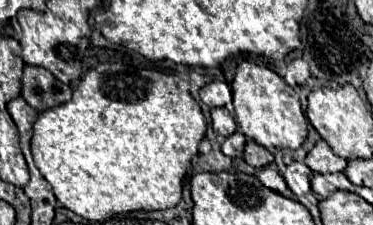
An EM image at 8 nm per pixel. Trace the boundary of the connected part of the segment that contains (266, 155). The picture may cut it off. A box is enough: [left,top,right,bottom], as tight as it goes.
[244,140,274,168]

